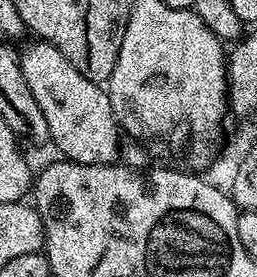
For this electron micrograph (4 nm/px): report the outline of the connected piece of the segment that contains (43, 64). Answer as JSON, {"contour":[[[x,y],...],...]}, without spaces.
{"contour":[[[26,42],[26,47],[20,48],[21,68],[39,109],[43,109],[43,117],[47,117],[52,146],[57,146],[60,154],[73,163],[117,163],[123,135],[117,126],[117,118],[113,116],[108,90],[102,84],[83,77],[83,73],[79,73],[79,69],[75,69],[75,65],[55,49],[55,45],[32,42]]]}

